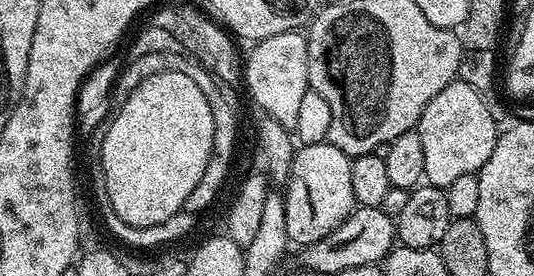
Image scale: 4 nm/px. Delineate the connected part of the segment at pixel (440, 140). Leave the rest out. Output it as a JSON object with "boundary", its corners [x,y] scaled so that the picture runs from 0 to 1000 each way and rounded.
{"boundary":[[[861,290],[837,304],[837,319],[792,391],[792,420],[777,460],[785,507],[792,507],[794,656],[805,674],[831,681],[860,652],[860,638],[901,620],[931,518],[931,438],[882,304],[867,304]]]}

